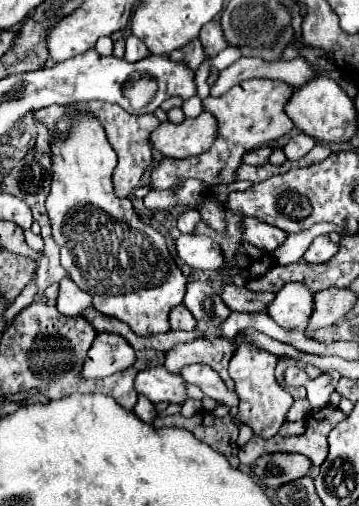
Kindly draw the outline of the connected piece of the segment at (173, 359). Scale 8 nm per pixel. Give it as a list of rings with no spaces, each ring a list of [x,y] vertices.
[[[196,339],[192,343],[180,343],[166,351],[166,361],[164,367],[172,373],[178,373],[184,365],[190,363],[206,363],[226,383],[226,387],[233,391],[234,382],[228,377],[228,361],[232,353],[236,351],[236,339]]]

